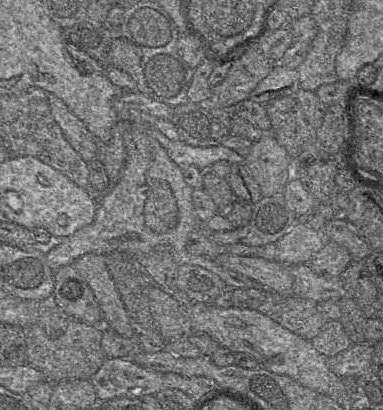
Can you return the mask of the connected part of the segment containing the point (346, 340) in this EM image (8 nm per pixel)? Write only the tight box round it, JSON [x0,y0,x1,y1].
[310,320,352,358]

